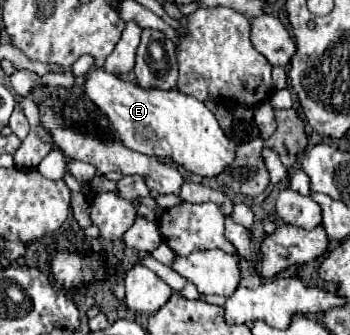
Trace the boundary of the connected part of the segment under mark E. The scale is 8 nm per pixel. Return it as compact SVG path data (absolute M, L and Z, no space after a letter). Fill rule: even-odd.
M91 65L85 75L87 97L107 113L111 127L117 131L119 139L123 139L125 147L149 157L169 157L185 171L205 179L219 175L233 161L235 151L229 147L229 139L221 131L215 115L199 99L177 89L143 89L95 65Z

